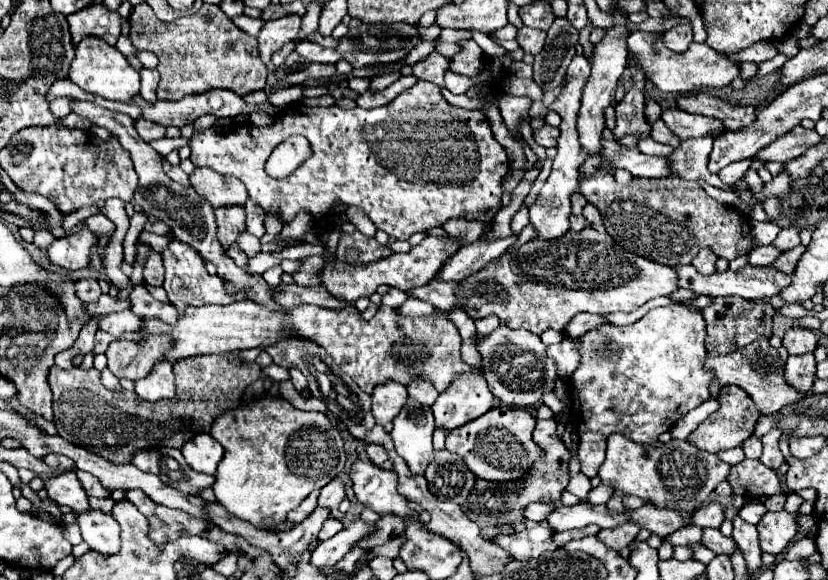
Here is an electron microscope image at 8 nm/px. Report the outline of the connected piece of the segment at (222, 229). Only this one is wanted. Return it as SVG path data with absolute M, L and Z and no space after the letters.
M221 207L215 209L215 221L217 221L217 239L223 243L223 247L229 247L235 243L237 235L245 229L245 211L243 207Z

